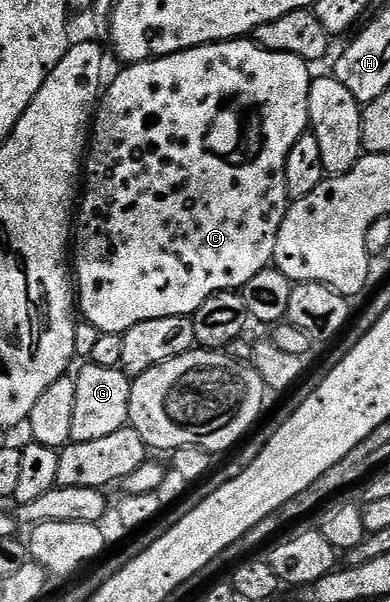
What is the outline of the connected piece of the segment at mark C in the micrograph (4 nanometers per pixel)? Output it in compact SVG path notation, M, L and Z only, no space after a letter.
M234 40L232 42L212 42L209 46L196 46L171 56L152 58L149 62L134 62L126 65L113 78L113 83L104 87L91 122L91 145L87 150L87 157L83 162L83 193L79 198L79 209L75 214L75 290L79 295L79 310L82 310L84 321L95 324L103 334L125 334L135 324L143 324L143 320L155 320L163 316L192 316L205 300L225 291L240 291L242 286L251 280L251 276L259 276L272 263L273 253L277 247L279 228L285 219L285 212L291 205L291 199L285 187L285 161L287 152L291 152L291 144L299 140L301 134L310 129L309 124L309 83L311 81L310 63L303 61L299 56L271 52L258 46L252 40Z

